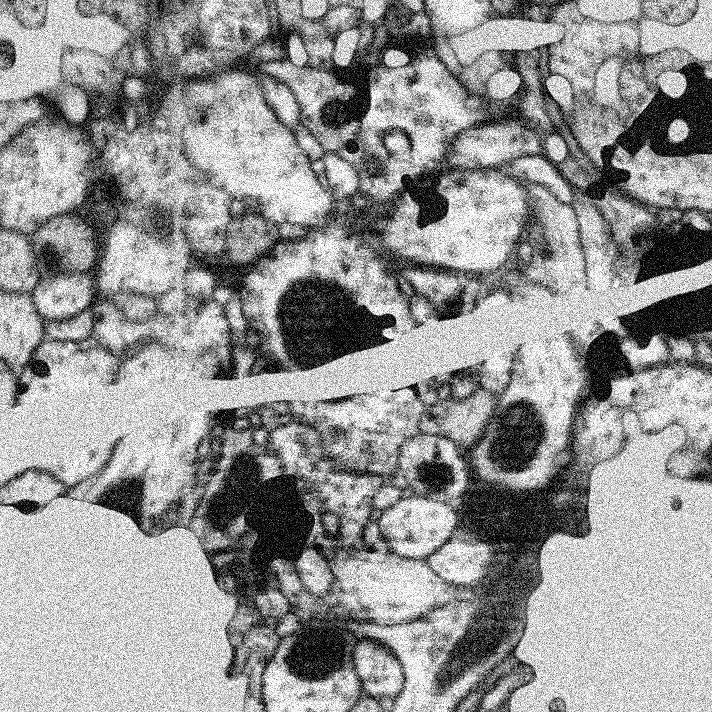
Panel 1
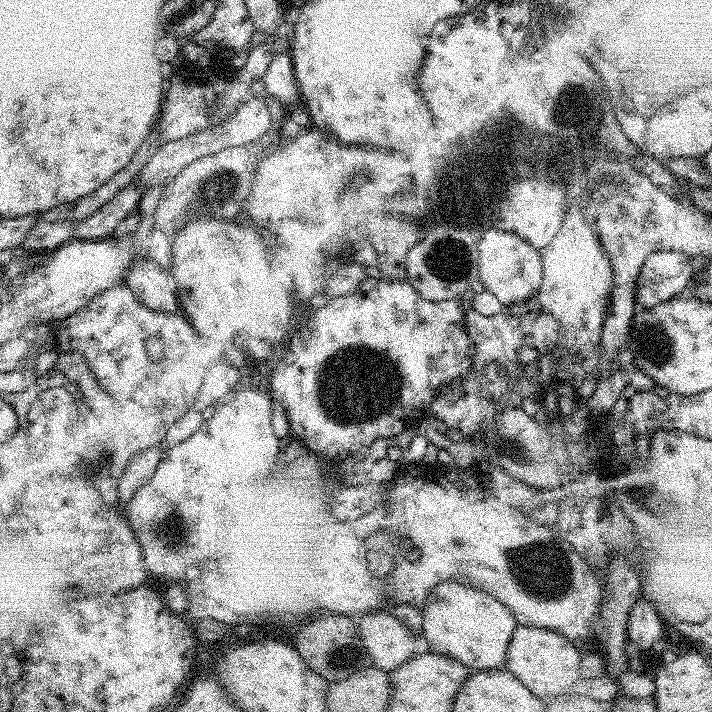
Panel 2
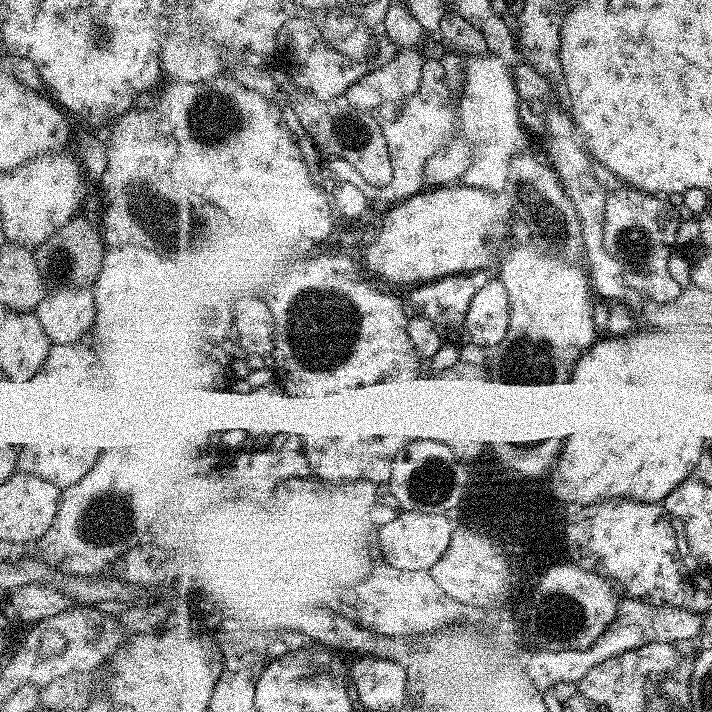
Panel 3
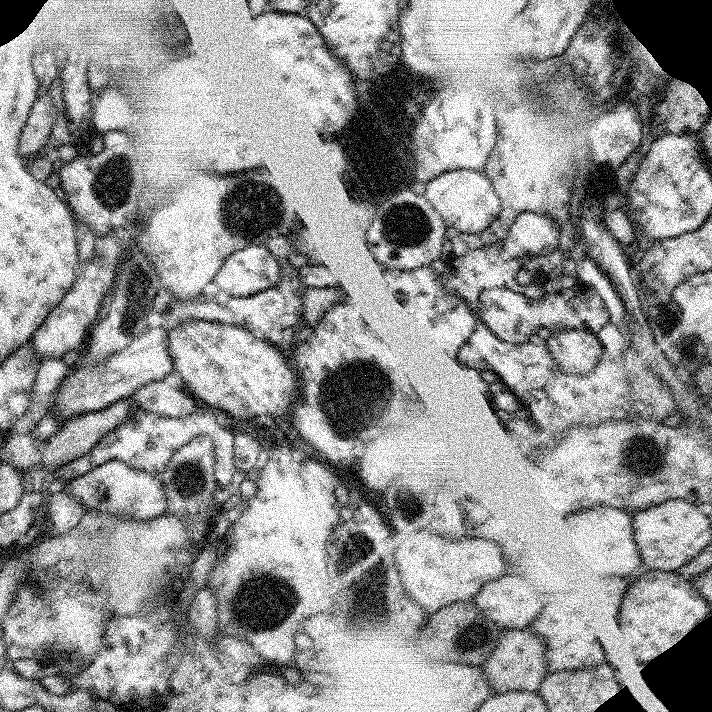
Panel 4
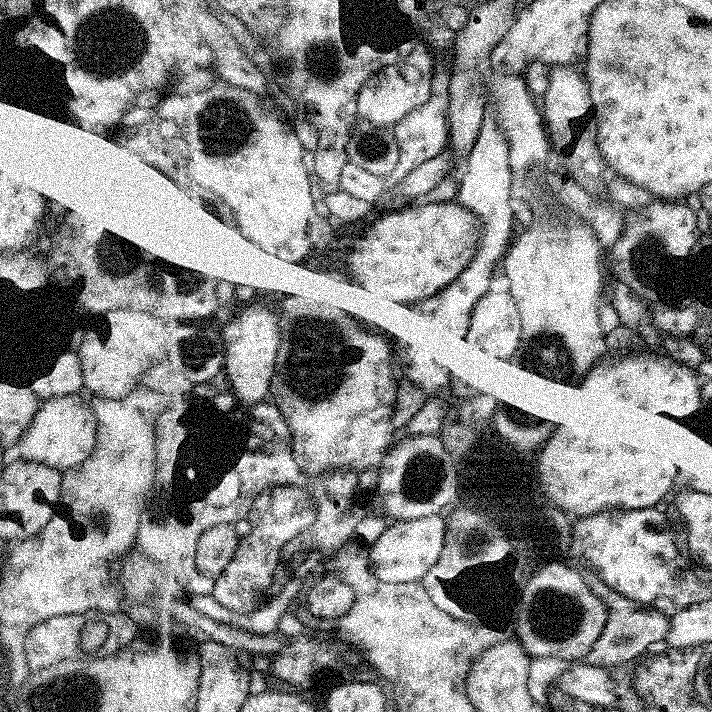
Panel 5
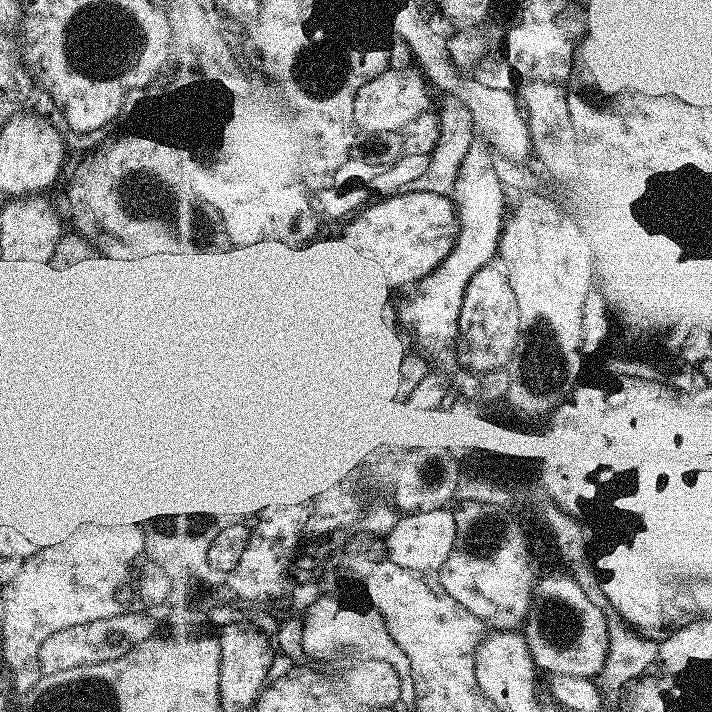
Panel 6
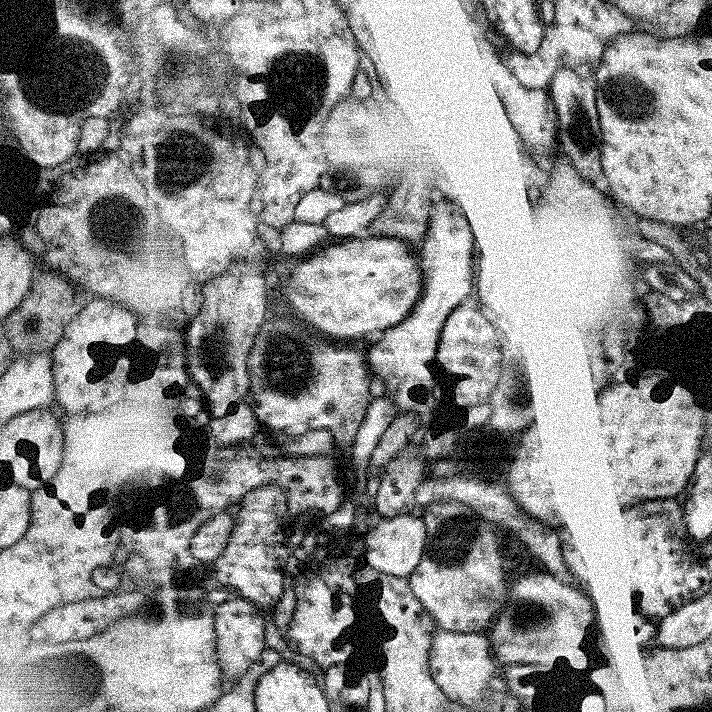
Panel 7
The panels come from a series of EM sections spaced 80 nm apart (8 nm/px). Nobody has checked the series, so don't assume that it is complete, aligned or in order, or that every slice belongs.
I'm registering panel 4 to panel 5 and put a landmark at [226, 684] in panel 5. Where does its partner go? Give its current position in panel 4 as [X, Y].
[666, 259]

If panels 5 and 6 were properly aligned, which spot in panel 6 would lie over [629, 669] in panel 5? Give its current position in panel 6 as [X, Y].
[629, 690]

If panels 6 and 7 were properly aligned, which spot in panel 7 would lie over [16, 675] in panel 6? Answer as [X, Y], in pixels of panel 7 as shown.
[0, 649]

